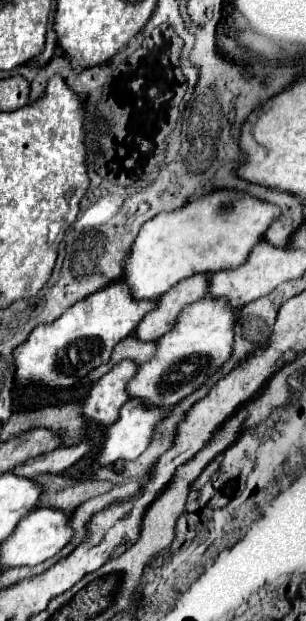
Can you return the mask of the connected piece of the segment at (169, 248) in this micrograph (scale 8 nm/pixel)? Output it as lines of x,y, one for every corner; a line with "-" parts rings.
216,190
210,196
196,198
190,204
186,204
184,208
174,210
174,212
162,212
142,226
142,230
132,246
132,252
126,260
124,280
136,298
154,300
154,298
162,296
164,292
168,292
180,280
190,278
194,274
238,268
240,264
244,264
244,260
248,260
252,248
264,238
264,232
278,218
280,218
278,206
274,206
266,200
256,200
254,196
240,192
240,190

